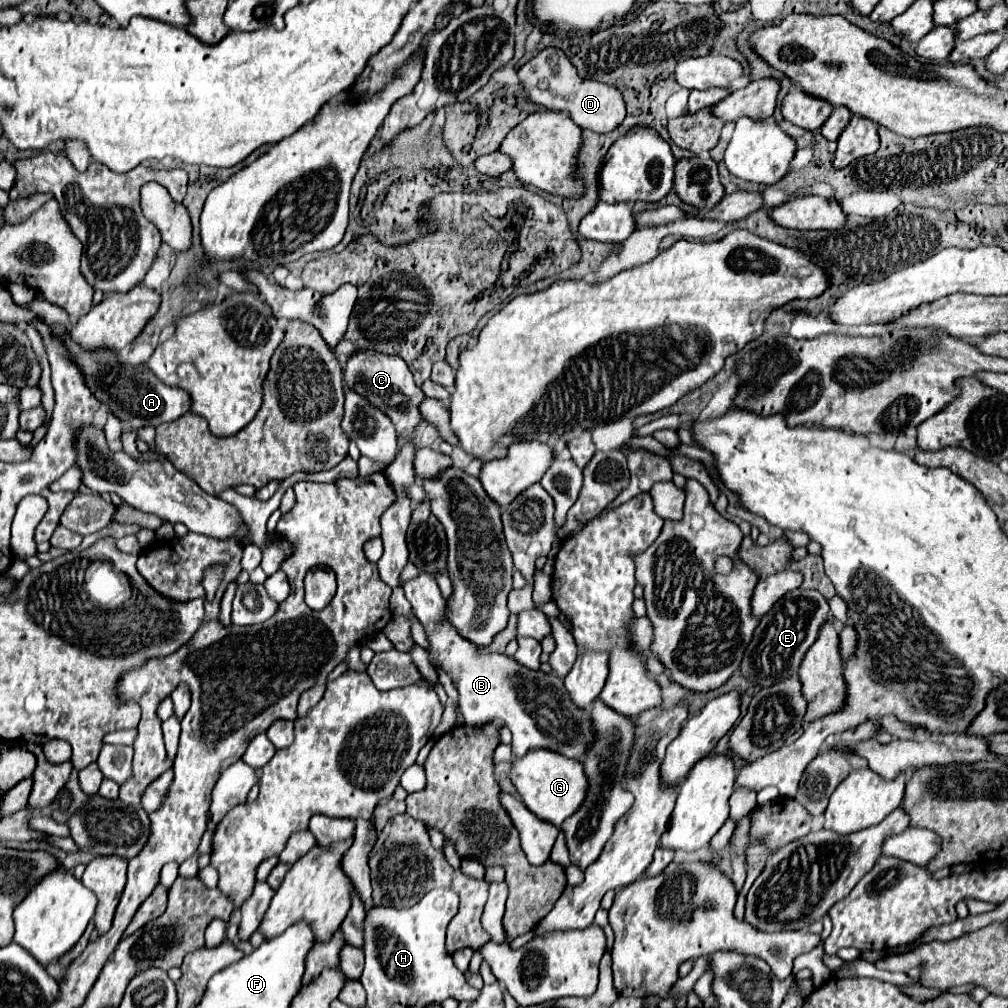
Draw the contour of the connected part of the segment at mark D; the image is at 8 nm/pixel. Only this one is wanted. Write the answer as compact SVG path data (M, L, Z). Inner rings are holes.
M550 47L540 51L534 59L530 59L518 69L518 77L534 103L550 111L568 111L572 121L580 129L608 133L616 129L626 117L626 103L622 99L622 93L614 85L580 79L576 67L570 63L570 59L564 55L562 49Z

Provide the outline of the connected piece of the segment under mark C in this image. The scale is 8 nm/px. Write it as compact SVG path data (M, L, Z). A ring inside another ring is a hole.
M358 351L346 363L344 381L348 387L356 389L356 393L364 395L374 407L378 407L382 413L386 413L392 419L392 423L400 435L412 433L418 427L418 423L422 421L418 407L420 407L420 401L424 401L424 393L420 387L416 387L410 369L398 355L382 355L376 351Z

